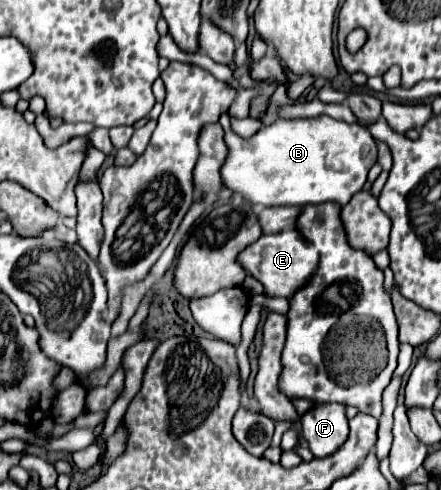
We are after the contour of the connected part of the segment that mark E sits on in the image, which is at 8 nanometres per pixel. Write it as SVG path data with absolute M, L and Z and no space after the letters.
M286 230L286 232L278 232L278 234L260 236L258 242L246 246L246 250L242 250L238 254L238 264L242 264L242 268L248 274L252 274L256 280L260 280L264 284L264 292L268 296L290 298L316 272L318 252L314 250L314 246L310 242L306 242L302 236L298 236L296 230Z

